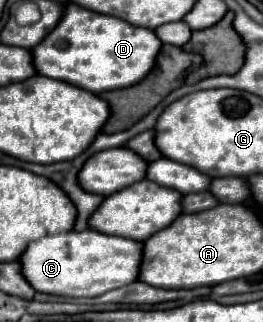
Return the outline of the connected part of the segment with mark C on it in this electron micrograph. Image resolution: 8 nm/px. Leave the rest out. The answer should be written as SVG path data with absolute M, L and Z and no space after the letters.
M83 230L53 234L29 242L29 246L19 258L19 264L21 274L37 292L67 298L93 298L135 282L139 274L141 254L141 242L119 236L107 236L95 230Z

